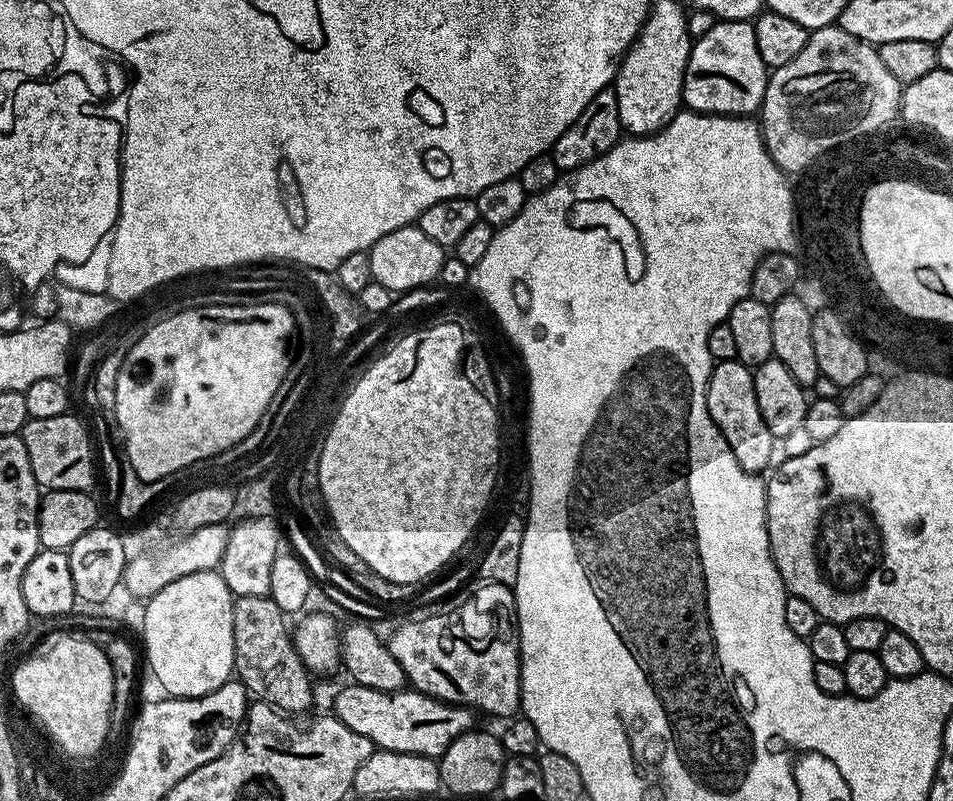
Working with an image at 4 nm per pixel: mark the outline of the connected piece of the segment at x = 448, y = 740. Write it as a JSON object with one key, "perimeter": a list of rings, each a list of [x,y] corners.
{"perimeter":[[[349,683],[347,687],[336,696],[334,715],[350,726],[354,734],[370,738],[377,749],[439,758],[462,733],[473,731],[473,709],[465,708],[462,704],[443,704],[415,690],[383,692],[354,683]]]}

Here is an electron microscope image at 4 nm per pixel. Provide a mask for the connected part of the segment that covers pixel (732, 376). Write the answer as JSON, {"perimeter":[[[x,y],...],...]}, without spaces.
{"perimeter":[[[738,359],[713,363],[706,390],[706,406],[710,410],[710,418],[726,438],[742,470],[760,474],[772,460],[774,437],[770,434],[770,430],[766,430],[766,422],[762,422],[762,410],[758,410],[758,398],[754,394],[752,373],[753,369],[745,366]]]}

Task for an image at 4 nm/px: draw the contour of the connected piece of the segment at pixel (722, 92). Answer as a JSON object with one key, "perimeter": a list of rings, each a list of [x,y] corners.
{"perimeter":[[[720,20],[692,45],[684,75],[683,103],[707,116],[746,116],[759,113],[764,103],[769,68],[758,54],[755,27],[746,20]]]}

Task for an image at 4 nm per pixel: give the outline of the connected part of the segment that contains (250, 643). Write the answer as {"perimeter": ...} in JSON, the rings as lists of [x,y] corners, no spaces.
{"perimeter":[[[237,596],[232,601],[234,614],[234,672],[241,684],[257,700],[265,700],[281,714],[304,712],[312,704],[312,680],[292,643],[286,614],[266,596]]]}

